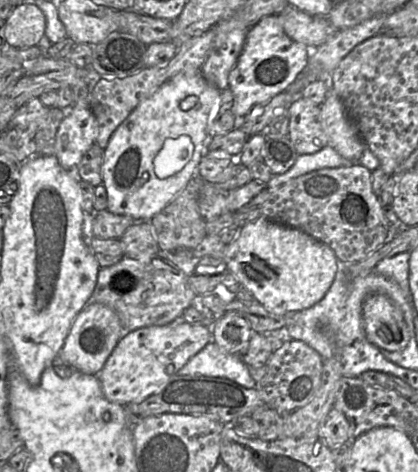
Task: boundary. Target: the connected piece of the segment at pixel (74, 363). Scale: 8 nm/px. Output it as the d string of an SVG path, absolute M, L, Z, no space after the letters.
M87 303L75 318L59 358L84 374L97 376L122 337L122 324L114 310L101 303Z

